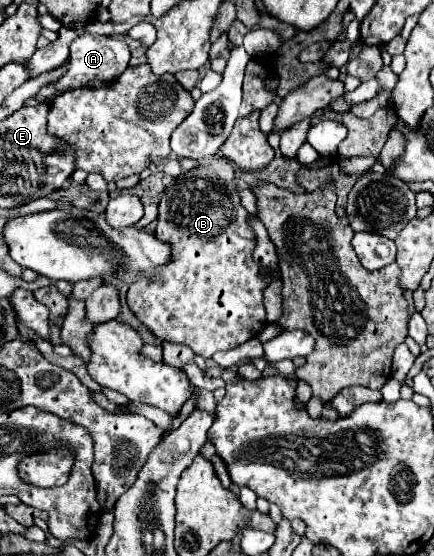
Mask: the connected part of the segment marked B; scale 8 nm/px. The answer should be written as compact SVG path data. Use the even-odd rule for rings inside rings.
M215 157L215 159L207 159L207 161L201 161L195 169L191 171L185 171L181 173L179 177L175 177L165 189L163 189L163 195L161 195L161 201L159 201L159 215L157 215L157 227L155 227L155 237L159 237L159 241L165 241L171 245L171 261L163 267L159 267L159 273L163 275L163 283L157 285L153 283L153 279L147 279L147 277L141 277L137 279L135 283L131 283L129 291L127 291L127 303L131 307L131 311L137 315L137 319L149 327L157 337L161 339L169 339L169 341L181 341L185 345L189 345L195 353L203 355L203 357L211 357L217 349L221 351L227 351L227 349L233 349L233 347L239 347L241 343L257 337L261 333L261 329L265 327L265 307L263 307L263 291L265 287L269 285L267 283L267 277L263 275L261 267L253 261L253 249L255 249L255 231L251 229L249 225L249 213L245 211L245 207L241 205L241 199L239 199L239 193L235 191L235 167L225 159L225 157Z

